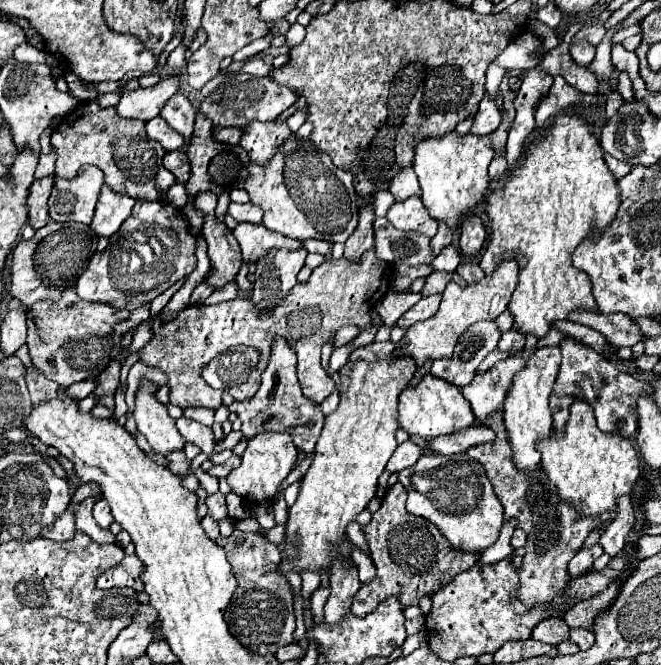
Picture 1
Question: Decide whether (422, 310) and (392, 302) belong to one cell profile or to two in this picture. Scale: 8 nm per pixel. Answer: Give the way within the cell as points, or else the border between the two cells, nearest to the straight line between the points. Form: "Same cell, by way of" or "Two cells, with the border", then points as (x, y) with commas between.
Two cells, with the border (396, 326), (401, 315), (404, 315), (413, 305), (416, 305), (422, 296)

